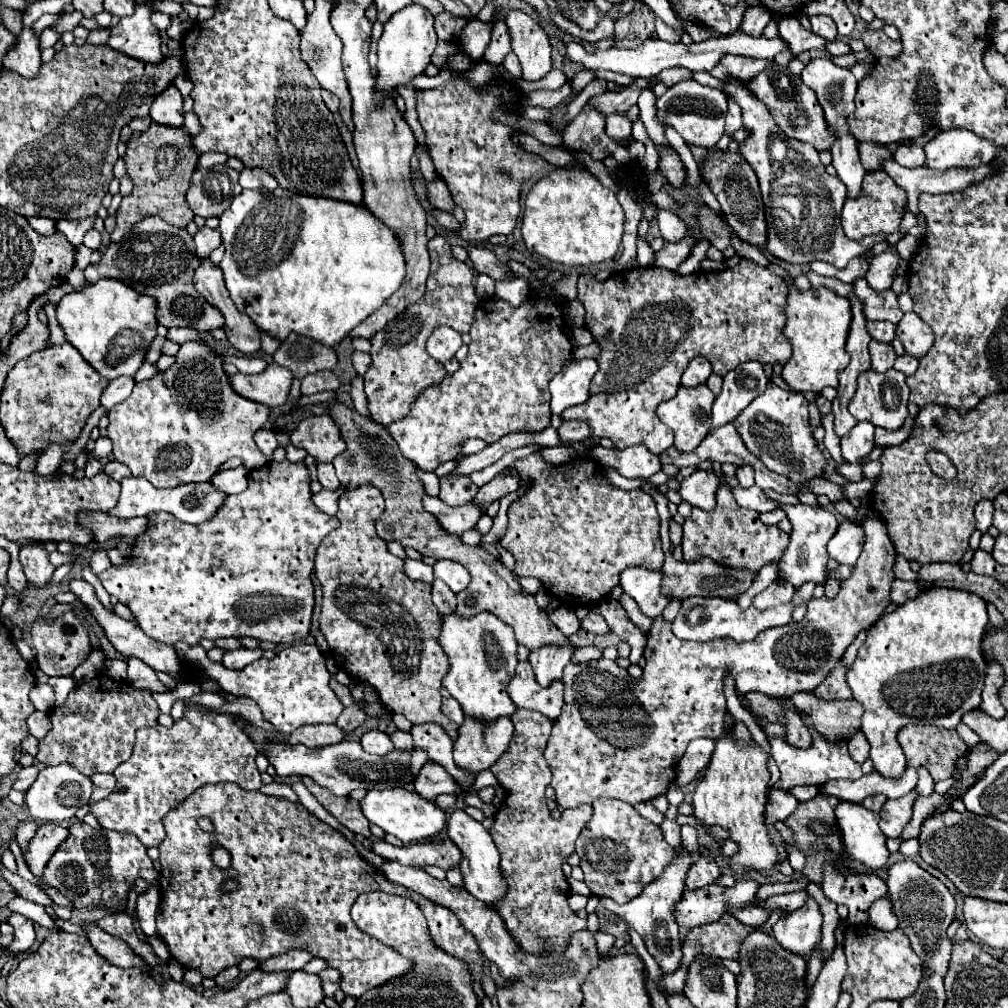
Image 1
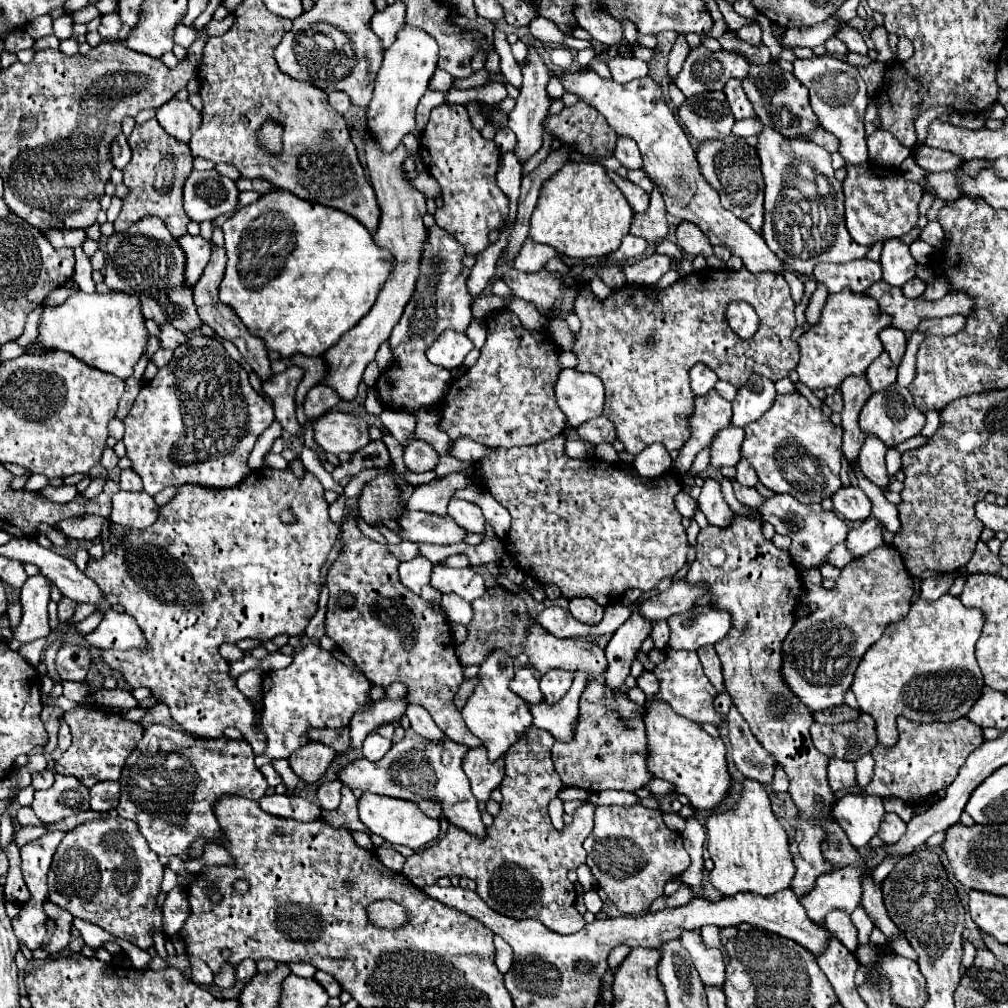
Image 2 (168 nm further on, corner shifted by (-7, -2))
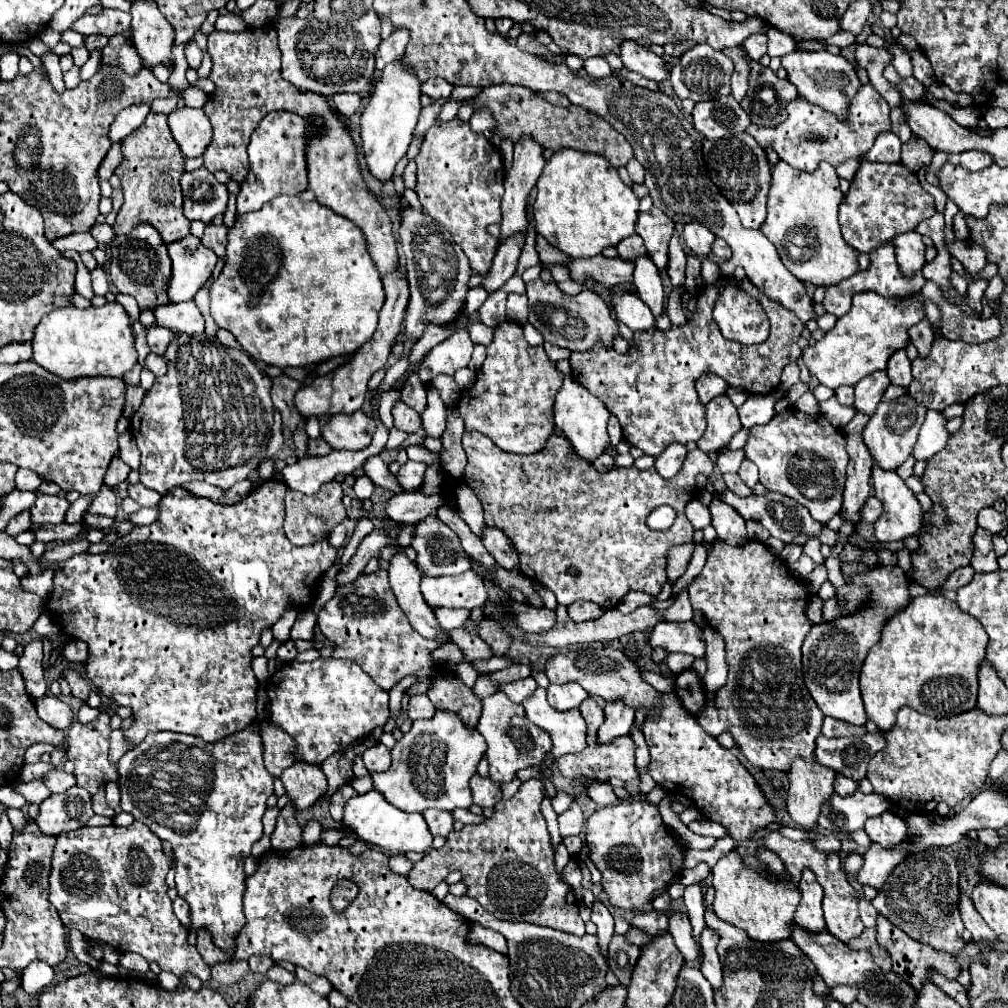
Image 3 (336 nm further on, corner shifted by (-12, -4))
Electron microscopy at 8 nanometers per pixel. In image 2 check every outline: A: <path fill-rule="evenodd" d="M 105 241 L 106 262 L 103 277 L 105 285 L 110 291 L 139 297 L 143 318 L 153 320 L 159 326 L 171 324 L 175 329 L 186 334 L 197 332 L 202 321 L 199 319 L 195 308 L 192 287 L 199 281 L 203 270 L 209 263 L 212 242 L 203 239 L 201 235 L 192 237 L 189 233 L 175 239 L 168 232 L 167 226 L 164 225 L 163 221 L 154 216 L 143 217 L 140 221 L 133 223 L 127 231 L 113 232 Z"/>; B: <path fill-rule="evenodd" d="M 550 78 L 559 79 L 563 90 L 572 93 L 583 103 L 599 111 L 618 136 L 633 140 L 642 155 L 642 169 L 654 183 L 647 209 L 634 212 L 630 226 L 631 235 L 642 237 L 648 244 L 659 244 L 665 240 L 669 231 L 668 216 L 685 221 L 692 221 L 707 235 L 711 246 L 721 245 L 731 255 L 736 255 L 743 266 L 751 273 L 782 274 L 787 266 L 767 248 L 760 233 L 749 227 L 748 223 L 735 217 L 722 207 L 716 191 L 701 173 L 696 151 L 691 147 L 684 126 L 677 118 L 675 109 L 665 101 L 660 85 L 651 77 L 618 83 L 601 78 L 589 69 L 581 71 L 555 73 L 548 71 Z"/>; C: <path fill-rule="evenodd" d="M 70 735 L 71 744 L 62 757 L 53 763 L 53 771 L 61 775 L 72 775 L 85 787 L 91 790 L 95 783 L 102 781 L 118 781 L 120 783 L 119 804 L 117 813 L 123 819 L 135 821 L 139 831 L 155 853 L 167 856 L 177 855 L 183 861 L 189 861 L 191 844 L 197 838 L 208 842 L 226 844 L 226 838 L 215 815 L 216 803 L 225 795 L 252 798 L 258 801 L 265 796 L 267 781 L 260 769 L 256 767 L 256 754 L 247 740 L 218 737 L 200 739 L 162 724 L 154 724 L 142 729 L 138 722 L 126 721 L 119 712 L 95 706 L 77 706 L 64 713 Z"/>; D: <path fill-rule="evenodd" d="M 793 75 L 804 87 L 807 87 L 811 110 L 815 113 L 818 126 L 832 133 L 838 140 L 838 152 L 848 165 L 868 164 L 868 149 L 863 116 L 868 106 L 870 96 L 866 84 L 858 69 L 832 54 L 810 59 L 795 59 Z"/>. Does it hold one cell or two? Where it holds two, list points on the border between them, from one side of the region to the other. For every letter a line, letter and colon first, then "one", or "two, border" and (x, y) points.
A: two, border (177, 239), (176, 242), (184, 255), (183, 282), (191, 288)
B: two, border (655, 184), (663, 200), (668, 215)
C: two, border (144, 729), (133, 751), (124, 760), (118, 780)
D: one

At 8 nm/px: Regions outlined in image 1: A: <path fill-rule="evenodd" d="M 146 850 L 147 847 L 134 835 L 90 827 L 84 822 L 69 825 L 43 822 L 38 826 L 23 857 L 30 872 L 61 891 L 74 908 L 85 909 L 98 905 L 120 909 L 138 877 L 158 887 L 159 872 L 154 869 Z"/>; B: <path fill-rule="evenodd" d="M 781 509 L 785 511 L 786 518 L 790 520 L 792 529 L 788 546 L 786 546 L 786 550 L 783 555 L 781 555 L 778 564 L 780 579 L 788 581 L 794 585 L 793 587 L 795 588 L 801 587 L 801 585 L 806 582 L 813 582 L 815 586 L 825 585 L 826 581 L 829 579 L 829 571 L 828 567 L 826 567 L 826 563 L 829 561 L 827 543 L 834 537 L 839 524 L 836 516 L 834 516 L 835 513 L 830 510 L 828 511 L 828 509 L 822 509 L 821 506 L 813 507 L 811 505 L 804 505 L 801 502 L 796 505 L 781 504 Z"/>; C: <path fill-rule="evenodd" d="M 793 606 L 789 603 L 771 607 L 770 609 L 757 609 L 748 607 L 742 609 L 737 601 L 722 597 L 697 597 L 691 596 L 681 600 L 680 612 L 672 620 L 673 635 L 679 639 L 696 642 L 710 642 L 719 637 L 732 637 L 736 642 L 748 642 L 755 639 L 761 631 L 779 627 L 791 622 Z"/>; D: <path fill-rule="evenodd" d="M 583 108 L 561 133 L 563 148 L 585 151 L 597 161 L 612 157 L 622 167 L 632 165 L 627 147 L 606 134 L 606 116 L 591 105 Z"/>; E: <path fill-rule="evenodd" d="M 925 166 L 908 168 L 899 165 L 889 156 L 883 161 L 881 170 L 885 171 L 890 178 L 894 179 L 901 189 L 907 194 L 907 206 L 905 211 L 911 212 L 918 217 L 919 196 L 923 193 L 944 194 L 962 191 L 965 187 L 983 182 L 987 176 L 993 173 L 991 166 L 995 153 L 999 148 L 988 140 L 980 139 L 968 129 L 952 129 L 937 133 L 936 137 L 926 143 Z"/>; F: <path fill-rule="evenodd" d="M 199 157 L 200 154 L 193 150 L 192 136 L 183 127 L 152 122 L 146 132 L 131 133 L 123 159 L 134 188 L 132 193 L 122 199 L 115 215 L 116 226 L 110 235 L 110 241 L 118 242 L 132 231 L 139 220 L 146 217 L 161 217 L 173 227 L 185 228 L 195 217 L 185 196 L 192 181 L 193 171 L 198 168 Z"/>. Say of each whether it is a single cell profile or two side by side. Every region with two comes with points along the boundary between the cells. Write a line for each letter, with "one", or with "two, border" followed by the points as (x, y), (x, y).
A: two, border (68, 825), (67, 836), (47, 861), (41, 876)
B: one
C: one
D: one
E: two, border (990, 164), (984, 163), (974, 167), (948, 167), (945, 170), (925, 166)
F: one

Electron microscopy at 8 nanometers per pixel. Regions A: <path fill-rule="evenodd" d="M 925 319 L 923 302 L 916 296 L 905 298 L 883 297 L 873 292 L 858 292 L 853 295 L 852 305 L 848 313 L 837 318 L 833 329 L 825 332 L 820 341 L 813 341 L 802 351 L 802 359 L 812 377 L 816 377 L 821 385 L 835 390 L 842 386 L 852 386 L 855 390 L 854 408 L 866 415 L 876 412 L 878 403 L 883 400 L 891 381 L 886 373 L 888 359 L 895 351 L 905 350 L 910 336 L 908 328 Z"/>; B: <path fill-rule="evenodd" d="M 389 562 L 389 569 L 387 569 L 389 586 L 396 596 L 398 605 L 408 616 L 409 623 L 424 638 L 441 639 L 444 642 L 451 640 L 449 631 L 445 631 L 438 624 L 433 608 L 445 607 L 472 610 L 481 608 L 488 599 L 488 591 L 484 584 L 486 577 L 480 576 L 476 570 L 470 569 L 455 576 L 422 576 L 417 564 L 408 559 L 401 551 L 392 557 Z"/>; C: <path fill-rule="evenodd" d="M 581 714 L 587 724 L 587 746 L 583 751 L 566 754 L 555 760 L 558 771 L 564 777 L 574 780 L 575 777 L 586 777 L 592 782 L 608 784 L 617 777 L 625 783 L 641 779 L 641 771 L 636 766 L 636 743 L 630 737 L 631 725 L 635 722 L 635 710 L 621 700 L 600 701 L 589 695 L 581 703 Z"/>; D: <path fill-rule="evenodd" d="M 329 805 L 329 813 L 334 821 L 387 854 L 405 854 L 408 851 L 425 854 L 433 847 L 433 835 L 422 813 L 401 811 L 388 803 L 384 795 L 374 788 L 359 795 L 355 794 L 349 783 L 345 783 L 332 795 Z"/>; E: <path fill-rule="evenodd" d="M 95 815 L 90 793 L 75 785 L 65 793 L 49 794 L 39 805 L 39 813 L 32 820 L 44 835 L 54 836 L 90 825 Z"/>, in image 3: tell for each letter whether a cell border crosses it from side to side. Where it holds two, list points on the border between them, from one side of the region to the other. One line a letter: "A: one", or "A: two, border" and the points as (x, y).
A: two, border (885, 370), (880, 369), (868, 374), (854, 387)
B: two, border (422, 576), (420, 578), (421, 595), (433, 607)
C: two, border (602, 701), (604, 720), (597, 731), (597, 738), (607, 742), (618, 735), (629, 734)
D: two, border (355, 795), (345, 803), (340, 822)
E: one

